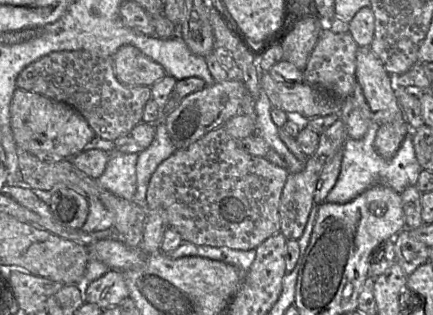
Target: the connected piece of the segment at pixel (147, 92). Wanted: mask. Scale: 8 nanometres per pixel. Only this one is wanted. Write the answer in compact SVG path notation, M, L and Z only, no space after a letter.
M56 51L26 66L16 79L17 88L44 95L74 107L88 122L96 137L114 141L132 130L142 121L146 103L152 99L151 87L127 86L120 83L115 74L112 58L87 51Z

